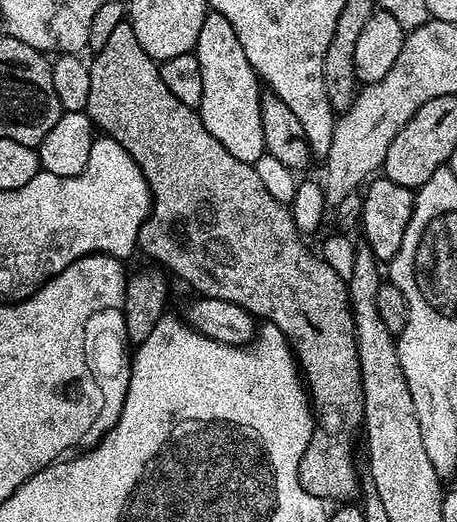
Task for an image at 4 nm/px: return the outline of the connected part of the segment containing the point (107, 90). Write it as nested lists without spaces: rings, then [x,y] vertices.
[[[129,22],[119,24],[111,32],[111,38],[104,43],[103,49],[99,49],[92,58],[89,63],[91,93],[87,97],[85,110],[88,111],[89,119],[98,132],[119,141],[119,145],[123,145],[123,149],[127,149],[127,153],[131,153],[131,157],[139,165],[139,169],[149,185],[149,194],[153,196],[151,214],[145,220],[145,224],[142,225],[137,238],[140,254],[150,255],[153,258],[150,260],[159,264],[166,272],[172,273],[174,276],[177,274],[183,282],[190,283],[197,290],[198,296],[218,299],[219,301],[231,301],[231,305],[241,306],[245,304],[245,307],[253,308],[253,311],[259,312],[259,320],[268,321],[276,330],[283,332],[299,364],[304,382],[307,384],[307,394],[311,400],[311,407],[315,412],[313,436],[299,461],[299,469],[297,470],[299,481],[303,485],[303,489],[307,489],[307,493],[311,493],[316,499],[322,501],[330,501],[329,499],[352,500],[359,491],[359,470],[357,471],[357,463],[353,460],[353,434],[356,431],[358,434],[359,428],[362,426],[363,404],[358,398],[361,394],[361,374],[359,373],[359,357],[357,356],[357,334],[353,324],[353,309],[349,305],[349,288],[346,280],[331,265],[325,263],[320,254],[314,253],[312,255],[309,252],[309,247],[305,244],[308,243],[306,236],[302,235],[295,225],[292,210],[286,204],[277,201],[275,197],[271,197],[271,193],[267,193],[256,166],[252,163],[239,161],[239,157],[227,153],[227,149],[223,149],[223,145],[219,145],[219,141],[215,141],[215,137],[211,137],[211,133],[207,133],[200,114],[194,108],[183,105],[183,101],[179,101],[179,97],[174,97],[171,94],[171,89],[167,89],[167,85],[163,85],[158,60],[153,59],[147,53],[147,49],[143,49],[143,45],[139,45],[139,37],[135,37],[135,29]]]

